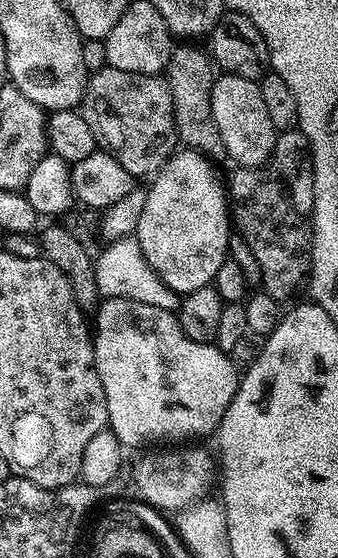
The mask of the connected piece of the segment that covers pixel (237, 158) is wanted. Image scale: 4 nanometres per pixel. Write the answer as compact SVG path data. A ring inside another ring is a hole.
M221 74L213 85L212 105L214 124L222 137L227 158L233 159L236 167L261 167L272 155L278 132L274 121L270 121L270 112L262 102L259 82Z

